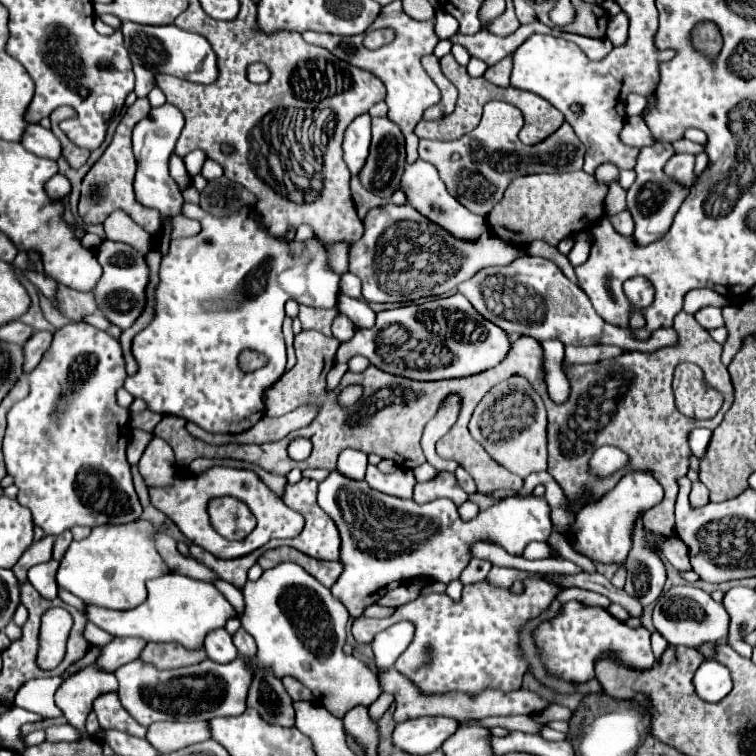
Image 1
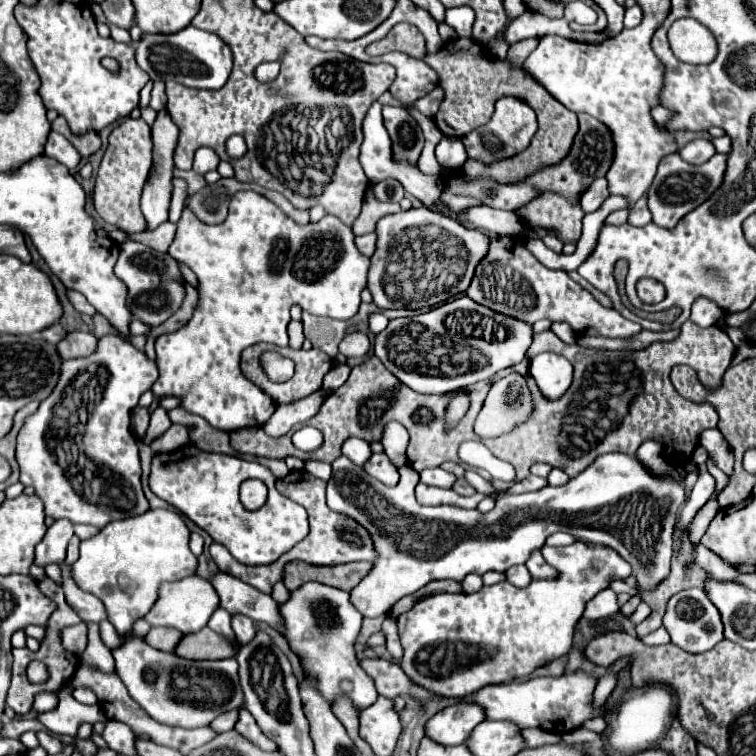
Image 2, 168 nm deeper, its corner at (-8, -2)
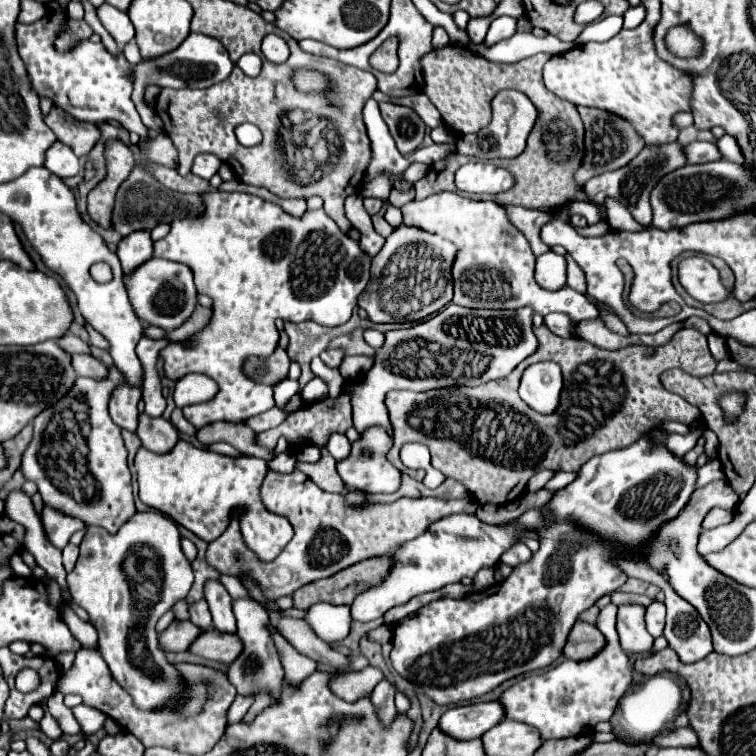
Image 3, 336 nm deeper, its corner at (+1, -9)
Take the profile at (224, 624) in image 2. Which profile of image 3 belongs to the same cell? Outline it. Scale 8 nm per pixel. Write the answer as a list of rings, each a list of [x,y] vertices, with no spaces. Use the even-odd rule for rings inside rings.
[[[197,600],[189,604],[189,618],[193,624],[197,624],[203,630],[209,630],[213,626],[213,620],[209,616],[209,606],[205,604],[205,600]]]

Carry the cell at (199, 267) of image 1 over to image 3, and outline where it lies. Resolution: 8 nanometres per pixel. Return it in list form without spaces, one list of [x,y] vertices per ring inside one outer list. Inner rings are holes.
[[[205,192],[201,194],[203,214],[197,218],[179,218],[171,222],[171,232],[155,242],[155,256],[167,258],[173,262],[187,264],[195,274],[195,284],[199,294],[209,294],[213,298],[213,316],[211,326],[203,328],[201,334],[195,334],[193,346],[183,348],[181,344],[169,344],[161,358],[165,360],[165,374],[171,380],[177,380],[185,374],[199,372],[213,378],[219,384],[219,392],[213,400],[197,406],[183,408],[185,416],[193,426],[203,428],[211,422],[245,422],[249,416],[257,416],[275,406],[273,388],[269,384],[253,382],[245,372],[243,364],[249,356],[269,358],[279,342],[279,332],[275,328],[275,318],[285,321],[302,322],[313,320],[325,326],[339,326],[351,318],[353,308],[357,306],[359,294],[369,282],[371,256],[359,248],[359,242],[341,232],[339,226],[319,210],[305,210],[303,216],[287,214],[279,204],[265,202],[259,196],[241,194],[241,192]]]

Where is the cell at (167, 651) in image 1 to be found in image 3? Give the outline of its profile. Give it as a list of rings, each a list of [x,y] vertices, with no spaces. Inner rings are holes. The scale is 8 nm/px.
[[[207,630],[203,632],[195,644],[189,648],[193,654],[199,654],[207,660],[217,660],[231,664],[243,650],[243,642],[235,634],[225,634],[217,630]]]

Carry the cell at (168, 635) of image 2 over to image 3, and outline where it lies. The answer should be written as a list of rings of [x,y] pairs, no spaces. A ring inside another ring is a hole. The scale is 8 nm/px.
[[[173,620],[171,626],[159,634],[159,646],[163,650],[171,652],[183,652],[189,650],[193,640],[201,634],[203,630],[195,626],[191,620]]]

